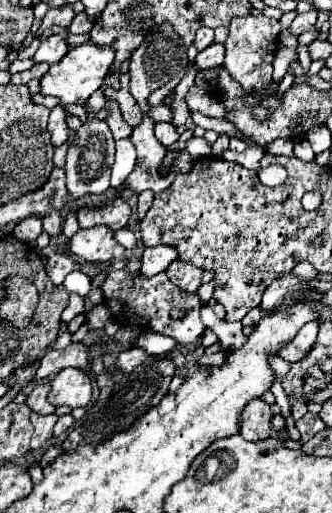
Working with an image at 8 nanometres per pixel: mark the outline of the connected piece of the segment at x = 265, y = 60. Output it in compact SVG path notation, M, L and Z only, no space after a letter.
M238 16L230 22L230 36L226 40L226 60L224 68L230 76L244 86L244 90L260 90L272 80L272 60L278 48L280 20L268 16Z

